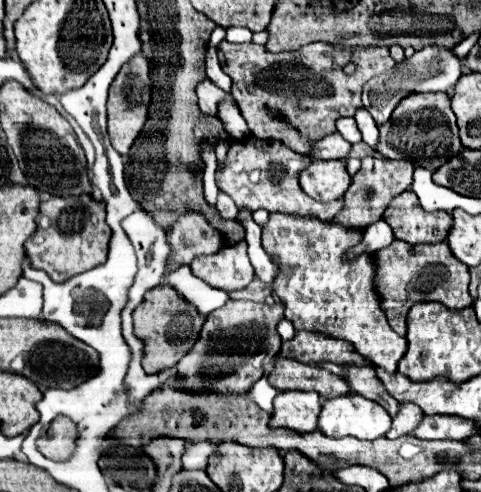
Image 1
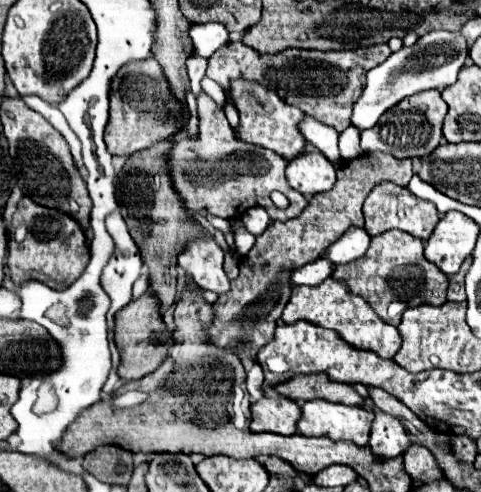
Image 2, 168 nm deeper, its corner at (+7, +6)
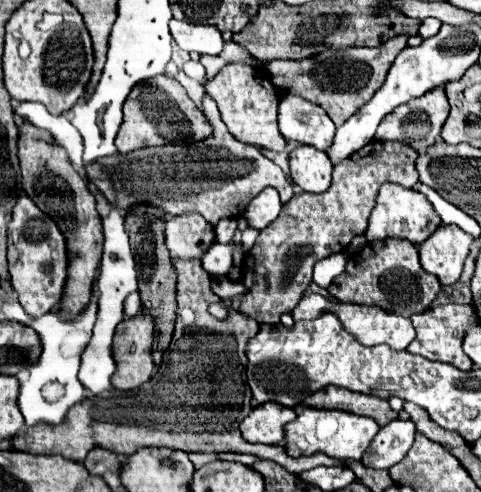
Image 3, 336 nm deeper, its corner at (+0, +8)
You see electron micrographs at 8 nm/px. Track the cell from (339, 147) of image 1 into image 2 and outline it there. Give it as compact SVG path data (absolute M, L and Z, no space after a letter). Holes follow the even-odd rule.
M233 80L231 102L237 106L237 112L239 112L239 126L233 132L237 134L237 138L241 138L241 142L253 142L255 146L273 150L275 154L281 154L287 160L301 154L303 148L307 146L297 130L297 124L299 124L303 112L299 108L285 104L275 94L275 90L271 90L259 82Z

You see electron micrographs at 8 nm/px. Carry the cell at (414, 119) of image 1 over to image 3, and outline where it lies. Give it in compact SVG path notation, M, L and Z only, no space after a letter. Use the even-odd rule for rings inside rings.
M432 88L432 92L426 92L424 96L410 100L408 104L396 108L396 112L390 112L382 122L380 128L376 130L376 140L398 140L402 144L408 144L410 148L414 148L416 152L424 152L428 146L432 146L436 142L436 138L442 132L442 126L448 118L450 112L450 104L448 98L444 94L444 88Z

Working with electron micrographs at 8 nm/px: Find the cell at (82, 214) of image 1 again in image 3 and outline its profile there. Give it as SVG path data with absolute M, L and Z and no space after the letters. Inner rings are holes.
M22 196L8 226L8 270L20 304L32 316L42 316L60 304L68 278L68 248L58 224L44 214L28 196Z

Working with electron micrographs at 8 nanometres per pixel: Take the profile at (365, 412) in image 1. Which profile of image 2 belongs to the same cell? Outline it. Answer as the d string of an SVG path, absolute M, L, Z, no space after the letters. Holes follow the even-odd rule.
M325 400L305 402L297 432L303 436L325 436L335 442L345 440L357 446L367 446L369 430L375 414L359 406L333 404Z

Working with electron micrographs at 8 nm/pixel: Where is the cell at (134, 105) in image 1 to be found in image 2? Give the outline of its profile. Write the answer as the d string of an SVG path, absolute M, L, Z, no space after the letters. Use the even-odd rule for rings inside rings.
M153 60L123 66L111 84L111 116L105 128L105 144L113 156L131 156L173 134L185 132L189 122L187 104L173 98L163 68Z

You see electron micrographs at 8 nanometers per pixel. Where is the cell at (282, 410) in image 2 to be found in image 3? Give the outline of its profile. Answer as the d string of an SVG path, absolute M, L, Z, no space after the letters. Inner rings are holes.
M266 402L256 408L242 420L242 436L250 442L260 444L284 444L284 426L296 418L292 408L286 408L278 402Z

